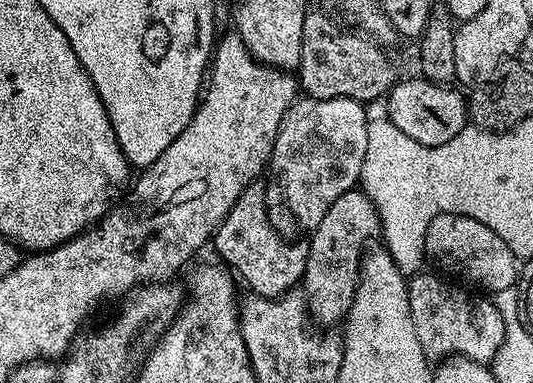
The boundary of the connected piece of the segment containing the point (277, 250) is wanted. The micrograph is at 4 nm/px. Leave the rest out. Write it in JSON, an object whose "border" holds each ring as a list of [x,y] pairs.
{"border":[[[252,184],[237,196],[237,204],[229,208],[229,216],[215,231],[213,247],[220,254],[222,261],[240,279],[247,281],[252,295],[260,298],[280,298],[283,294],[292,293],[302,283],[305,264],[307,263],[307,242],[286,242],[279,235],[277,227],[267,215],[267,194]]]}

